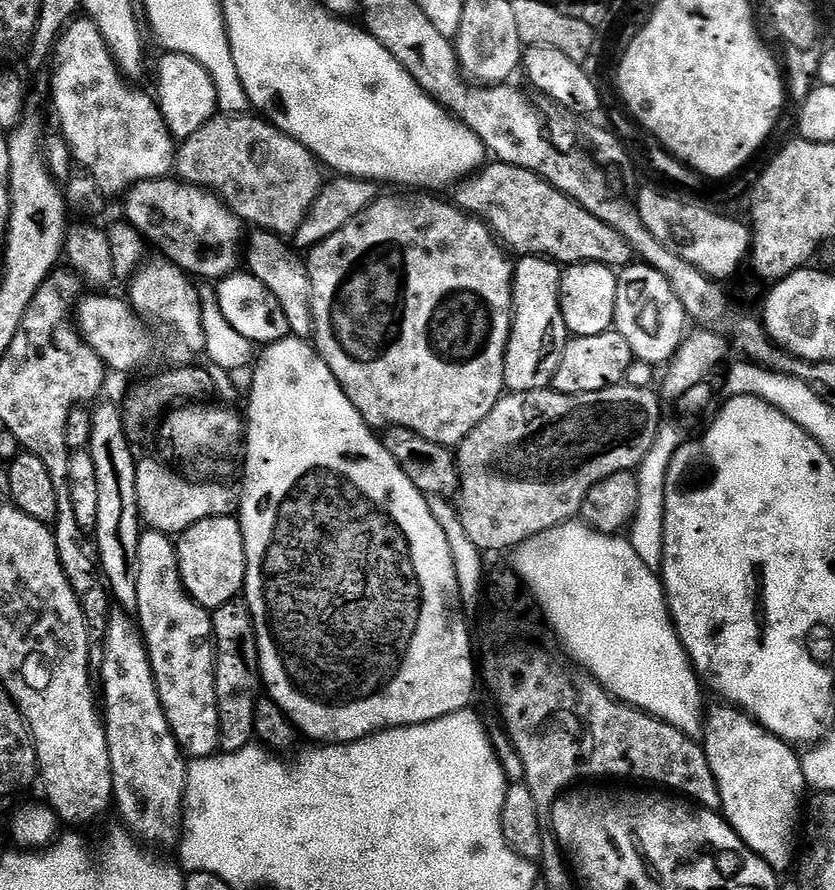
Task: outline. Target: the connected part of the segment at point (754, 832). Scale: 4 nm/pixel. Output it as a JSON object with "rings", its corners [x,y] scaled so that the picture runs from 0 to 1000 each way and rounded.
{"rings":[[[873,791],[853,794],[846,807],[843,825],[838,827],[850,865],[857,876],[863,897],[863,913],[891,948],[910,962],[926,979],[950,974],[953,966],[953,940],[966,881],[959,865],[957,846],[950,837],[926,826],[897,802]]]}

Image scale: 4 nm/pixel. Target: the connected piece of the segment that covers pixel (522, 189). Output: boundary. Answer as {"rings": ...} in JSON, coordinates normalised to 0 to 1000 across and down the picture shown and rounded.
{"rings":[[[584,182],[574,191],[557,197],[546,209],[545,228],[562,243],[580,248],[589,257],[595,271],[602,272],[610,280],[619,279],[623,285],[650,288],[671,299],[704,297],[704,252],[709,254],[707,245],[711,245],[711,240],[649,199],[620,187]]]}

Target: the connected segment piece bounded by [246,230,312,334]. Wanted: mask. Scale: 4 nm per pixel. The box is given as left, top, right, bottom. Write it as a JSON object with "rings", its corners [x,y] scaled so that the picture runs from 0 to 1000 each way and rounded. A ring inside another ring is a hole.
{"rings":[[[302,258],[296,262],[297,297],[296,304],[302,307],[338,344],[338,353],[343,353],[345,367],[351,374],[369,375],[374,373],[372,351],[370,347],[369,302],[362,288],[353,283],[339,269],[339,264],[320,258]]]}

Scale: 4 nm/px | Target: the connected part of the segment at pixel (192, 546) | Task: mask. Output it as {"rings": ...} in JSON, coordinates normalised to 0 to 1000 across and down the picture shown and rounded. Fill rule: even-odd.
{"rings":[[[281,579],[242,582],[222,594],[210,609],[208,636],[216,642],[218,658],[241,683],[257,685],[269,675],[279,675],[289,669],[292,654],[292,611]]]}

